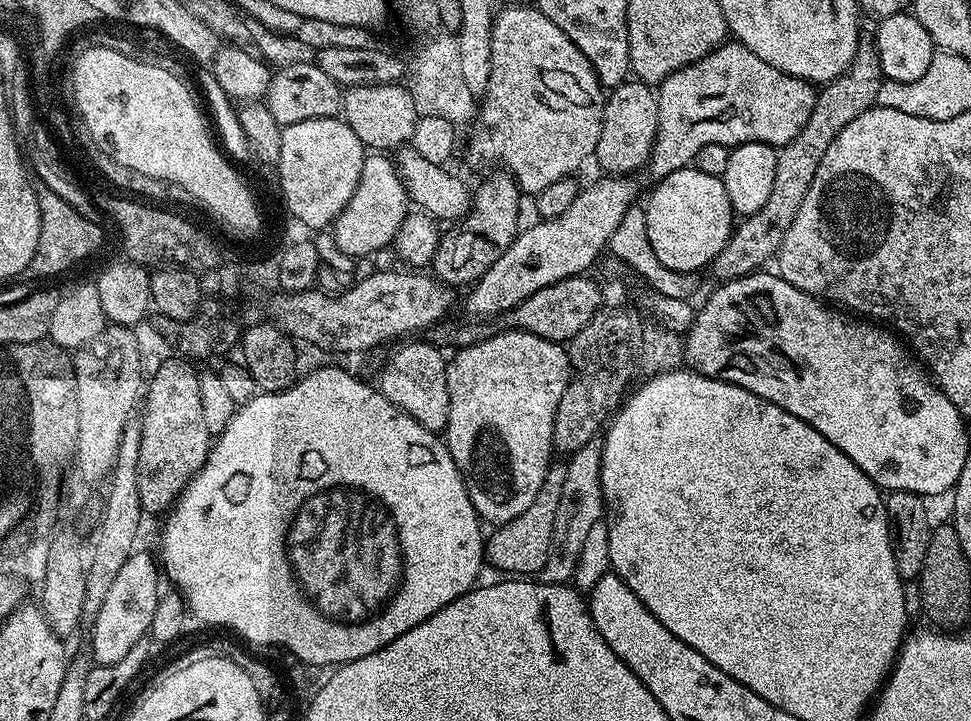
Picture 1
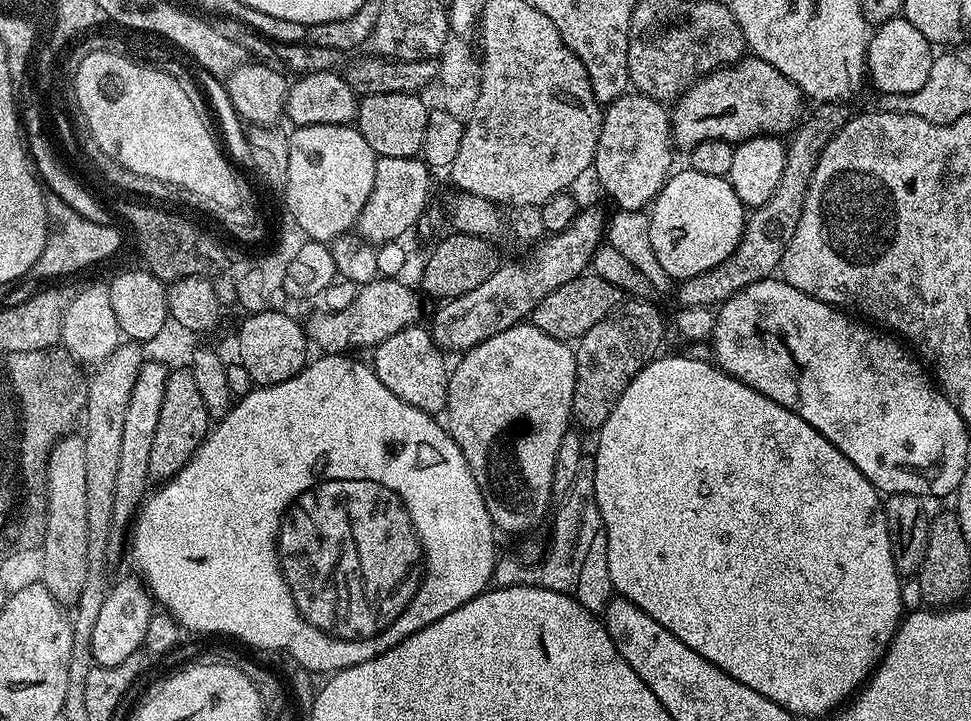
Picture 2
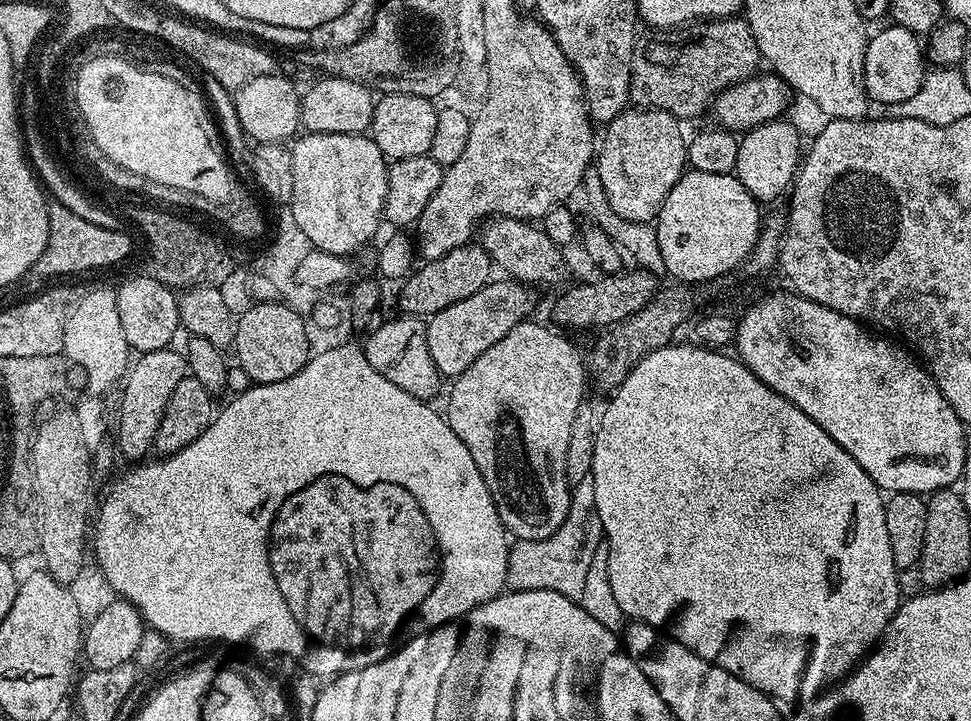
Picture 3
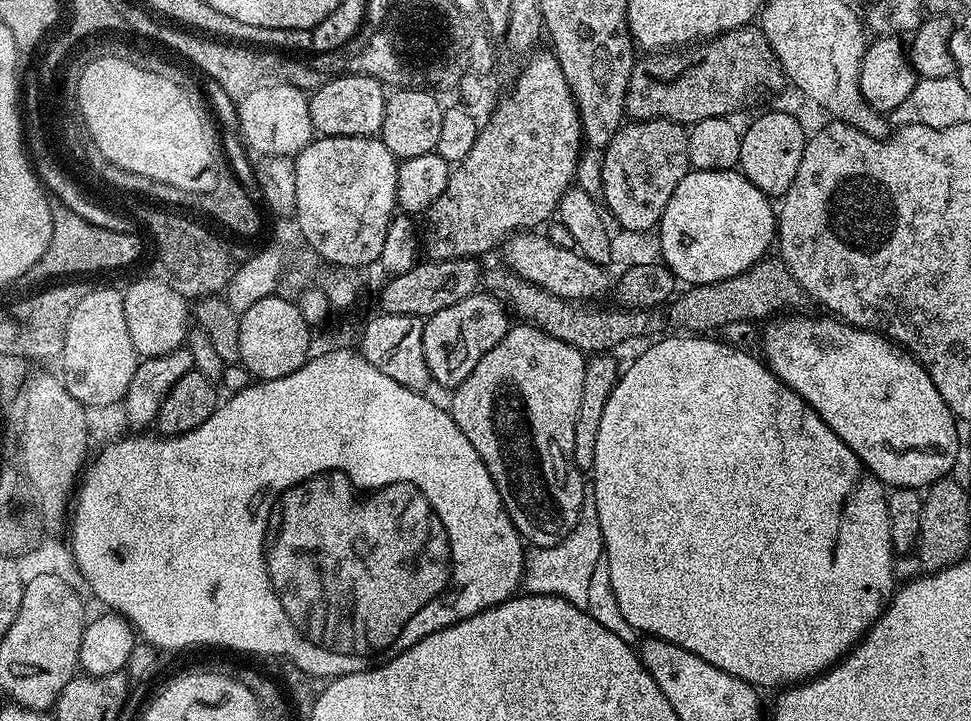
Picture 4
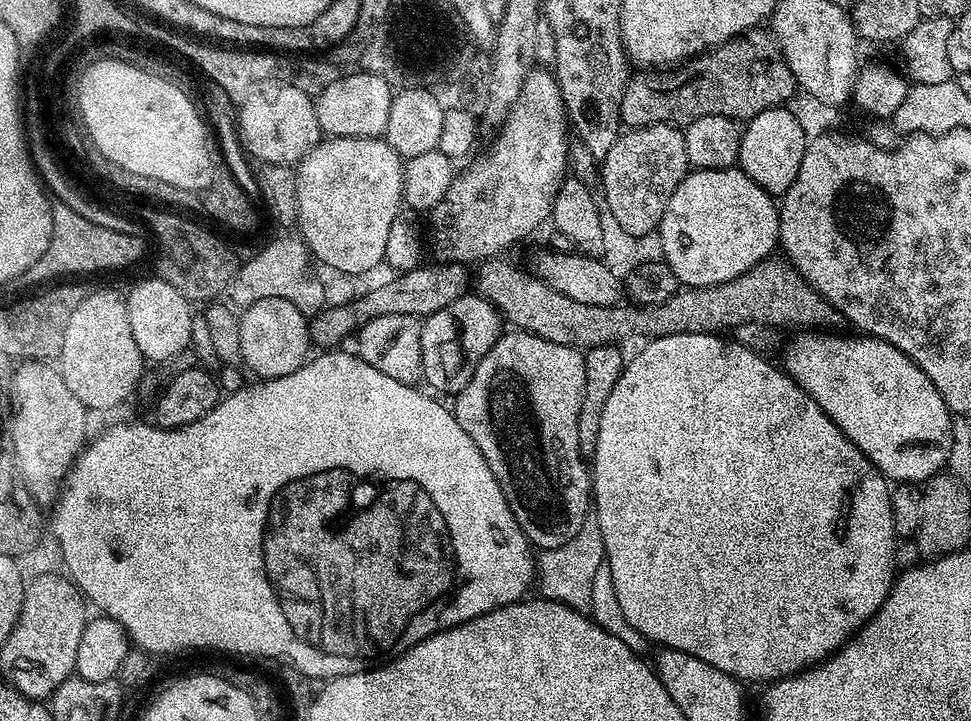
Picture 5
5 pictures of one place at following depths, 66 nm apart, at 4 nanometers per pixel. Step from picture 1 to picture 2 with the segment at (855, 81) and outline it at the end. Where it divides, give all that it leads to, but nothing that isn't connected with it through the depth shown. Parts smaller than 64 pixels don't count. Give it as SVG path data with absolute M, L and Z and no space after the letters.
M821 103L817 108L820 109L791 133L792 141L789 139L786 144L786 166L782 170L782 182L778 182L778 190L774 190L770 202L766 202L761 208L751 209L744 222L744 237L738 242L734 254L730 254L726 262L714 266L708 272L679 283L678 304L681 307L719 306L738 294L738 290L746 290L746 286L754 282L769 279L779 269L786 254L786 246L790 246L790 238L794 238L794 230L798 230L798 218L802 218L806 194L818 166L820 151L850 119L850 112L844 109L847 107L843 103Z

